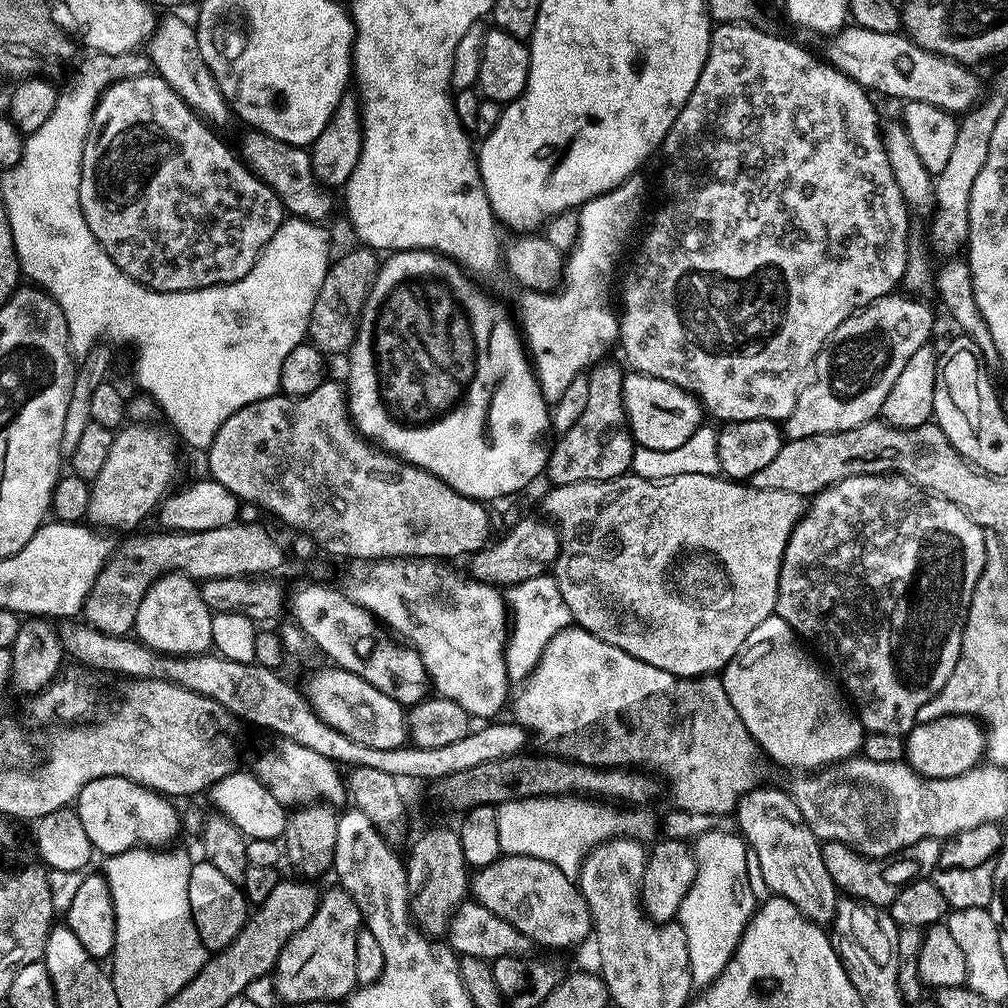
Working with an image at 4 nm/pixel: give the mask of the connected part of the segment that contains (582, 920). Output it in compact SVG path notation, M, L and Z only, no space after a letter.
M501 855L471 877L470 892L486 910L498 914L498 918L506 918L510 926L531 938L533 945L572 948L593 935L592 915L573 877L542 858Z

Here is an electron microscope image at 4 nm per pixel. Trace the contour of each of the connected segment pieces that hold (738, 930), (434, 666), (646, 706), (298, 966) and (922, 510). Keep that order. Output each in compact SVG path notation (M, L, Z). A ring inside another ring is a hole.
M735 831L708 832L694 840L696 877L686 898L682 898L678 923L686 934L688 969L697 989L707 988L726 970L758 907L747 882L748 850L747 843Z
M388 559L388 560L369 560L360 562L355 565L356 569L352 572L352 577L348 580L346 593L349 599L353 600L360 607L364 607L372 617L375 617L381 625L385 624L392 632L397 632L401 636L399 639L405 645L411 646L414 652L425 664L425 670L428 672L428 679L431 687L435 689L439 695L444 696L447 700L458 702L458 706L462 706L462 710L466 710L469 717L490 716L486 718L496 718L500 711L504 708L504 703L509 703L508 684L510 685L510 677L508 674L508 662L506 659L506 628L504 632L504 608L506 612L506 600L499 596L497 589L491 584L485 584L479 579L467 580L464 576L459 576L452 568L447 568L447 563L441 562L439 559Z
M579 626L571 627L562 629L552 641L549 639L545 643L544 650L541 652L535 668L532 669L532 675L523 681L521 688L524 689L521 690L517 698L515 695L515 722L522 725L533 737L540 737L541 742L548 747L545 749L551 750L553 753L565 758L568 758L572 753L572 740L576 740L576 736L580 736L580 744L584 744L584 748L580 748L580 752L584 752L584 756L592 756L592 760L604 760L600 766L602 768L635 766L637 769L647 770L657 777L665 776L668 779L669 786L672 787L672 800L674 802L672 804L677 809L693 812L694 814L716 816L727 816L735 813L736 805L740 802L740 797L757 787L758 780L756 780L756 775L759 774L760 768L756 765L756 756L758 757L756 741L753 740L751 734L746 730L740 714L734 710L734 706L724 689L723 679L717 678L715 675L703 678L675 676L658 666L650 666L650 662L642 662L638 658L626 654L626 650L618 650L618 646L610 646L610 642L602 642L602 638L590 634L585 628Z
M339 886L325 891L314 918L286 942L278 958L274 969L277 997L292 1006L319 1000L343 1001L357 987L354 946L361 927L360 907L352 895Z
M897 474L850 477L849 480L831 484L829 488L811 497L804 516L797 522L785 548L778 578L775 615L782 617L801 641L809 645L812 643L832 663L831 671L835 679L842 685L843 691L850 697L869 729L885 728L888 732L896 732L900 723L904 723L904 726L915 725L917 710L930 702L930 698L938 695L946 678L950 678L956 665L956 656L952 654L959 653L960 635L964 632L966 585L969 583L968 556L983 557L984 533L985 529L977 526L954 502L929 494L915 486L907 477ZM947 648L952 651L950 656L944 656Z

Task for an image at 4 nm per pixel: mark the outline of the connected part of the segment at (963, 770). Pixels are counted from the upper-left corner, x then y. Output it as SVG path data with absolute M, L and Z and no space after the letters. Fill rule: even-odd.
M943 716L925 724L917 723L907 732L908 741L904 744L904 752L908 755L906 763L918 775L931 780L967 776L986 756L985 729L981 721L970 716Z

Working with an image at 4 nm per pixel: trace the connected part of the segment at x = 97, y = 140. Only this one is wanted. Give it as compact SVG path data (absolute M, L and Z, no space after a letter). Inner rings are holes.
M134 76L134 82L117 80L104 91L92 116L110 122L112 116L128 114L164 114L164 124L132 120L124 128L88 131L80 167L80 209L94 238L101 240L106 254L119 268L131 269L135 280L157 292L189 292L241 279L286 219L278 194L212 133L215 131L161 76ZM160 172L164 172L164 186L156 184Z

